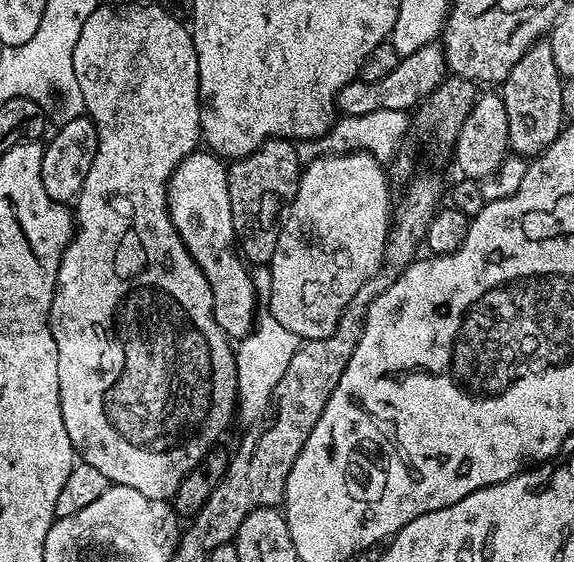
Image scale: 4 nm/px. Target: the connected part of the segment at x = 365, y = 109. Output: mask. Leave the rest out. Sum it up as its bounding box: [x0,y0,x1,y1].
[337,43,448,116]

